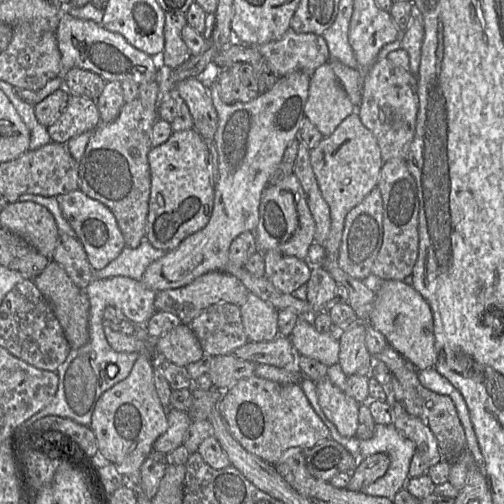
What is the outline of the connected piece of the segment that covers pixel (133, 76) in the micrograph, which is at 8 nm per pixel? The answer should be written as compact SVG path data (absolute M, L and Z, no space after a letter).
M69 13L62 14L57 32L61 53L62 76L71 68L91 71L107 81L133 81L142 84L157 80L158 68L152 56L132 46L122 35L105 29L92 20L82 20Z

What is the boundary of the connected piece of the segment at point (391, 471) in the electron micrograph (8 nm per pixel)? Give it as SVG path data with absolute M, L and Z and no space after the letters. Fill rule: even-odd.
M376 424L372 438L361 440L359 449L359 459L375 453L385 453L390 459L386 473L365 487L362 493L393 500L399 491L405 489L410 478L409 467L417 450L415 443L403 436L393 424Z

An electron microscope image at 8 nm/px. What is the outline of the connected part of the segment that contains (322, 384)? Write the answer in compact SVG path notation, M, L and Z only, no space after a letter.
M326 376L316 382L319 405L341 436L355 436L358 427L359 403L336 387Z

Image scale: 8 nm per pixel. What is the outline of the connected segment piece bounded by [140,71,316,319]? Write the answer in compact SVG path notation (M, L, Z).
M295 71L279 77L266 93L250 102L226 104L220 98L216 82L208 86L218 115L214 142L219 159L219 178L215 184L214 206L208 224L185 238L179 246L151 263L145 270L141 283L153 291L186 286L209 272L225 272L238 278L250 293L260 297L275 309L289 309L300 318L311 318L313 308L307 300L286 294L265 277L257 277L229 259L229 248L235 238L244 232L255 232L259 223L259 205L270 178L280 165L288 145L298 137L304 107L309 95L308 74Z

